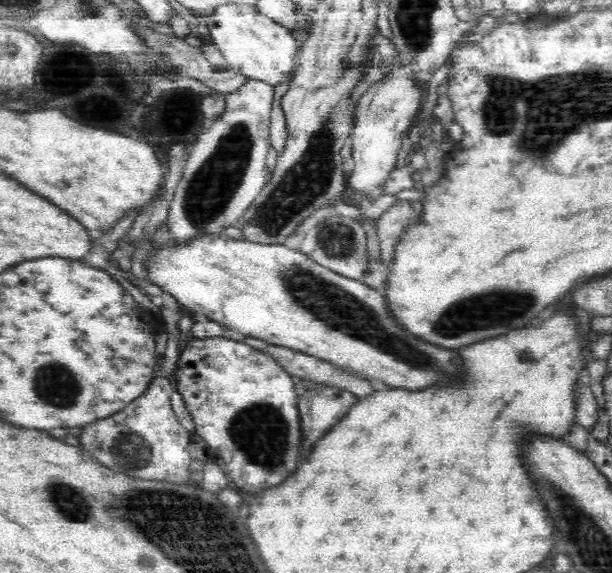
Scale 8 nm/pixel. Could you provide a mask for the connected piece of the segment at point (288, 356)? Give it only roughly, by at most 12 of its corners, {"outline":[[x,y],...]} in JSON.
{"outline":[[288,347],[265,352],[292,377],[365,397],[368,380]]}

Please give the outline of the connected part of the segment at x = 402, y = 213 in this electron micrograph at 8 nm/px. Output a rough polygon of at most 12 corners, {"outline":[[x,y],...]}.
{"outline":[[398,199],[373,224],[384,264],[414,218],[414,202]]}

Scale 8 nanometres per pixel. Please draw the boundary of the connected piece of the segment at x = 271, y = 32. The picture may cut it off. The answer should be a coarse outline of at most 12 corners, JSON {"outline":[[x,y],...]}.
{"outline":[[222,4],[206,18],[229,69],[272,86],[301,52],[256,5]]}

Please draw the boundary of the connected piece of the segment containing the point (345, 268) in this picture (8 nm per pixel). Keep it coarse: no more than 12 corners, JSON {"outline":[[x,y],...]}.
{"outline":[[337,215],[306,230],[298,251],[361,281],[368,236],[361,221]]}

